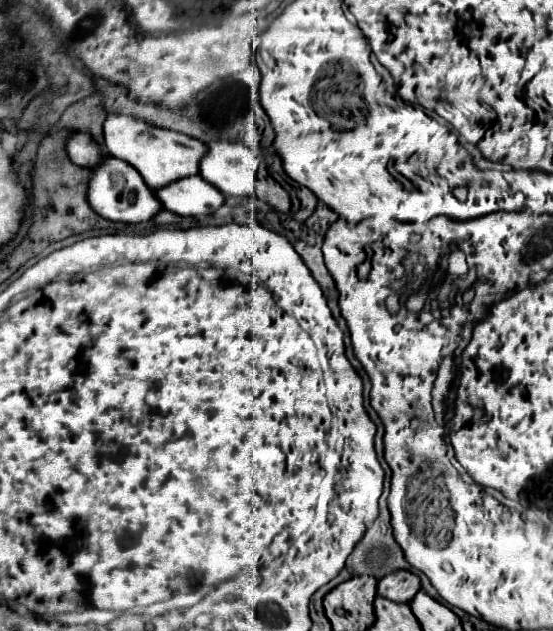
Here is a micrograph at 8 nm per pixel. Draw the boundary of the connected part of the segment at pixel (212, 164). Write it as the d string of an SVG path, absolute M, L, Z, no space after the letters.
M215 141L207 145L209 151L201 159L199 175L215 185L223 195L249 197L253 195L255 173L259 159L253 149L243 143Z

